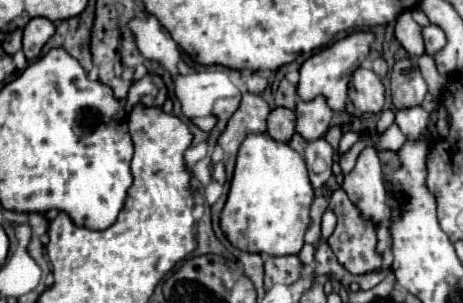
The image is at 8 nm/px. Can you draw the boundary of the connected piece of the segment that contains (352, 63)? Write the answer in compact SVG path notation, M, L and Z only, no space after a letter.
M353 32L353 34L337 40L335 44L315 52L311 58L307 58L301 64L301 70L299 70L299 84L297 84L299 98L307 102L307 100L313 100L315 96L325 96L327 104L331 106L333 112L345 110L347 84L349 84L351 72L363 64L363 60L369 54L371 42L373 42L373 34L371 32Z

